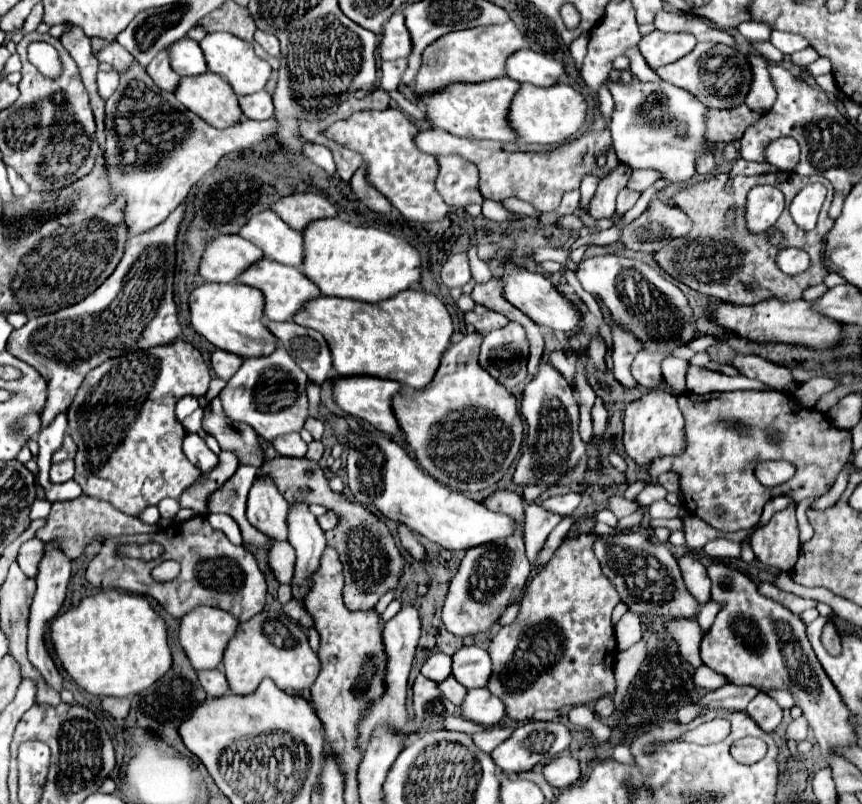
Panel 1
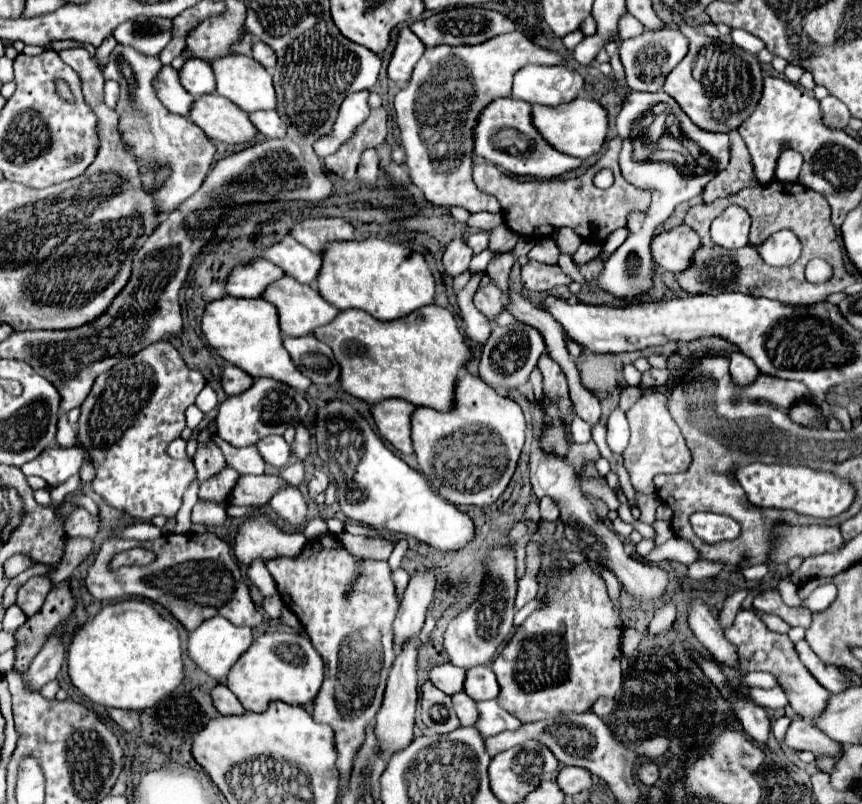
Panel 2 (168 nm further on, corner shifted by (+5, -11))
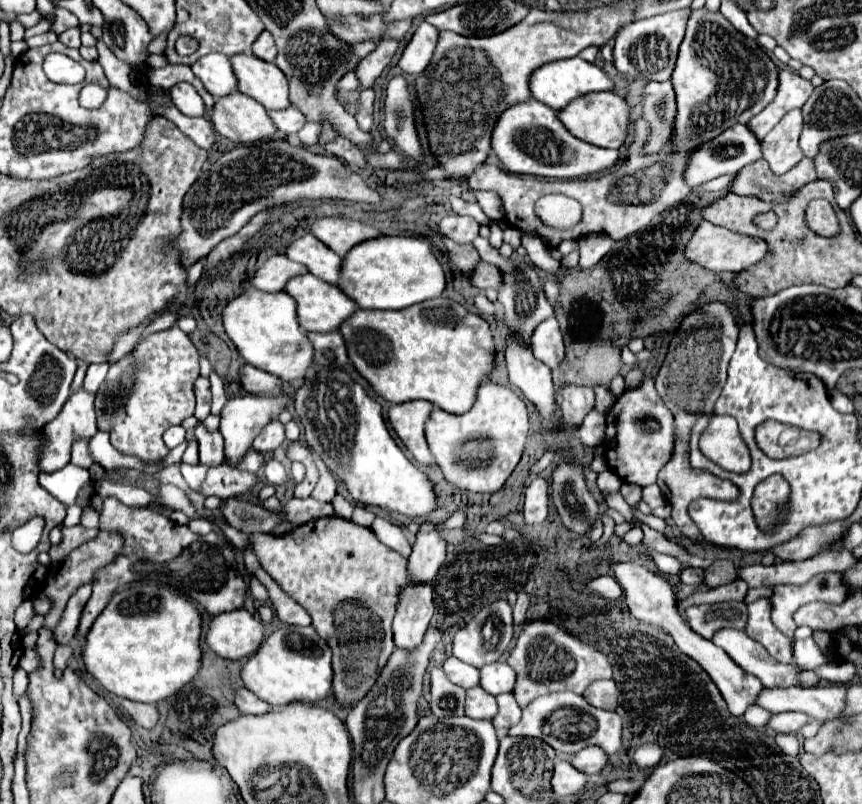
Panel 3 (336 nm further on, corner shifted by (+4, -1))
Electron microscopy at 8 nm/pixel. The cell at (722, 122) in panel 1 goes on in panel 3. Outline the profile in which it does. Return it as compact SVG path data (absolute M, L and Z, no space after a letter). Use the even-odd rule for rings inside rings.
M803 158L783 176L775 176L769 170L769 164L761 160L739 170L729 190L733 194L745 194L745 196L751 194L761 200L783 200L787 194L791 194L799 186L805 186L807 182L813 182L815 178L817 176L811 158Z

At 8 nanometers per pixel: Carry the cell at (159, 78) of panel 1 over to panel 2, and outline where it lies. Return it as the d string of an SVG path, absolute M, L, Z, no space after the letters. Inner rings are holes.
M164 66L160 76L158 76L158 84L156 84L156 92L158 98L162 100L162 104L180 116L188 116L194 104L194 96L188 94L184 90L184 86L178 80L178 72L172 70L170 66Z

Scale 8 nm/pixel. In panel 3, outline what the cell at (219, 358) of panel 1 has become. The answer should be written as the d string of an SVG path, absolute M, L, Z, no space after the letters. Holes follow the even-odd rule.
M251 364L241 366L239 370L239 382L249 394L275 394L279 392L279 378L263 372L259 368L253 368Z

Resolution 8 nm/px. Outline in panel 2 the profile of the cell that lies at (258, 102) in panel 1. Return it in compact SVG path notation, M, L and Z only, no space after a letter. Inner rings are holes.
M276 110L254 112L254 114L250 114L250 118L260 134L264 134L268 138L284 138L286 136L286 124L282 122L282 118L278 116Z

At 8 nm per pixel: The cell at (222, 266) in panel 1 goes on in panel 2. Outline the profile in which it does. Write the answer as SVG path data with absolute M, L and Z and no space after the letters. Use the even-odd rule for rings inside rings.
M254 260L246 266L236 266L228 276L228 294L236 298L260 298L264 290L284 278L284 270L268 260Z

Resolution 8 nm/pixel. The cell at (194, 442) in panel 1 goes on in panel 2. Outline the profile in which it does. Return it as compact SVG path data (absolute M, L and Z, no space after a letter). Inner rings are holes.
M176 438L170 442L168 446L168 454L172 458L186 458L186 442L182 438Z

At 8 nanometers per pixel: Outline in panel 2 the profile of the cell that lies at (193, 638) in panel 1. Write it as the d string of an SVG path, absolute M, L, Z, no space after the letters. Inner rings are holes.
M214 616L214 618L206 620L204 624L200 624L194 632L190 632L188 654L206 674L210 674L212 678L222 682L228 676L228 672L234 666L234 662L252 646L252 642L254 642L252 628L234 626L230 620L226 620L222 616Z

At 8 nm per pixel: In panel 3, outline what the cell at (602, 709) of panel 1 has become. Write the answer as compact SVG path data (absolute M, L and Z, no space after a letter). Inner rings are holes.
M595 680L583 694L587 698L587 702L595 708L603 708L603 710L615 710L617 708L617 698L619 698L619 690L615 686L613 680Z

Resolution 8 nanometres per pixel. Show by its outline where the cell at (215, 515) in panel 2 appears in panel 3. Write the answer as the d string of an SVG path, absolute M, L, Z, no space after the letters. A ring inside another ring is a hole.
M181 464L181 472L183 472L183 478L187 480L187 484L199 492L199 486L203 484L203 478L207 474L207 468L197 464L197 466L189 466L189 464Z

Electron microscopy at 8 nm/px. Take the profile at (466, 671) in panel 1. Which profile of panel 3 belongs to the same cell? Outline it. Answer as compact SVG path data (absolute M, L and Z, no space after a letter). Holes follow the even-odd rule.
M505 662L487 664L481 668L481 688L497 696L501 692L511 692L515 686L515 672Z

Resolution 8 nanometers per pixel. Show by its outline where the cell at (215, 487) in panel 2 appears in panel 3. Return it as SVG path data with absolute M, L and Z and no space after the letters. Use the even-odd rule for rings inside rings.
M195 426L195 438L199 442L199 460L207 468L215 468L227 462L223 454L223 436L219 432L207 432L205 426Z

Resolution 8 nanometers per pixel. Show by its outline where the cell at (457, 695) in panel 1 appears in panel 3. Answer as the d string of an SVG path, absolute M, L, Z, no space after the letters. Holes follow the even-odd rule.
M475 686L475 688L467 690L465 714L469 718L485 718L485 720L491 720L497 714L495 696L487 694L481 686Z

